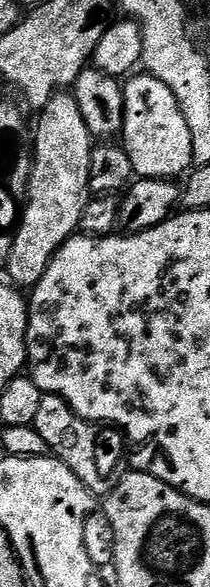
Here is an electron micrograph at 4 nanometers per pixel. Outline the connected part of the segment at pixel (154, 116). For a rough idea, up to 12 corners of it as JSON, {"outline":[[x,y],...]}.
{"outline":[[159,77],[123,83],[134,176],[194,166],[191,129]]}

